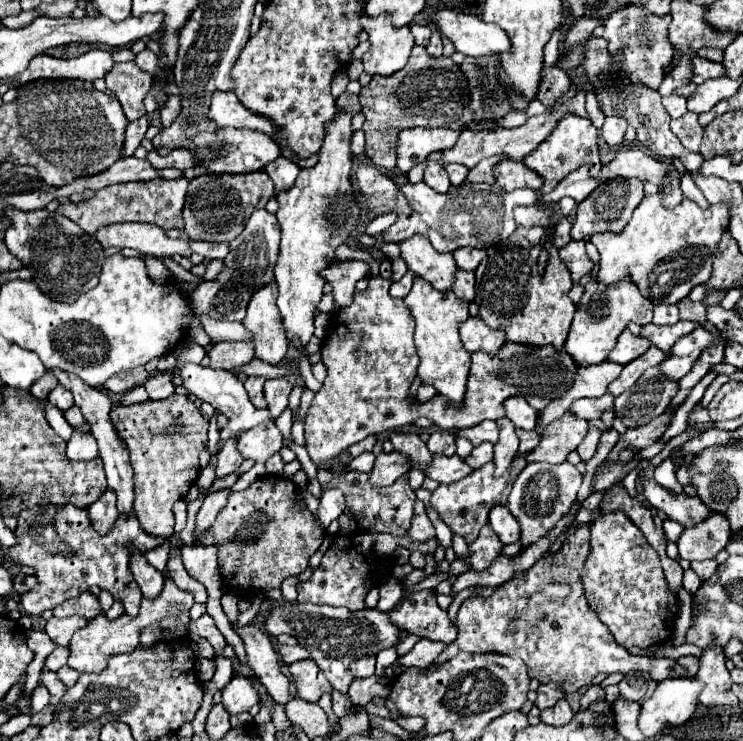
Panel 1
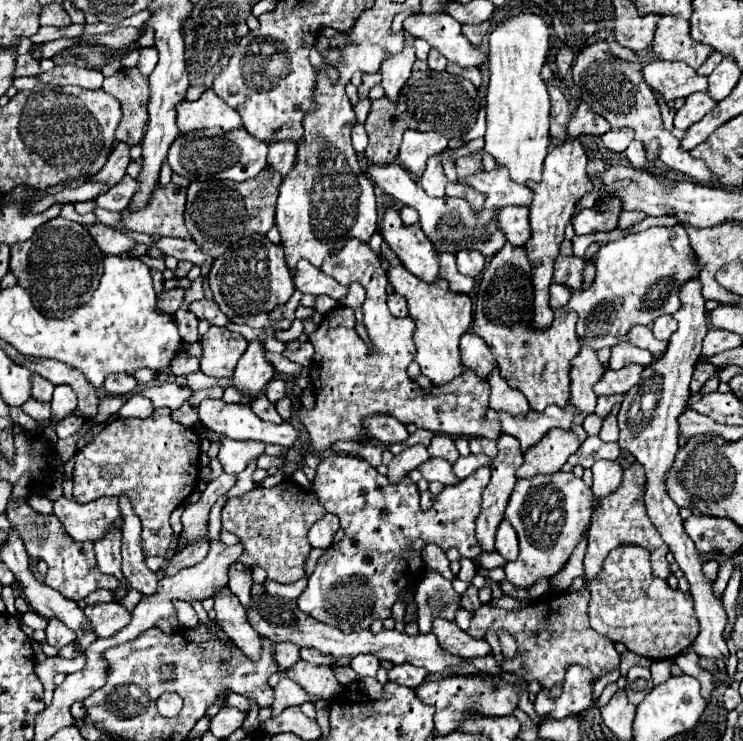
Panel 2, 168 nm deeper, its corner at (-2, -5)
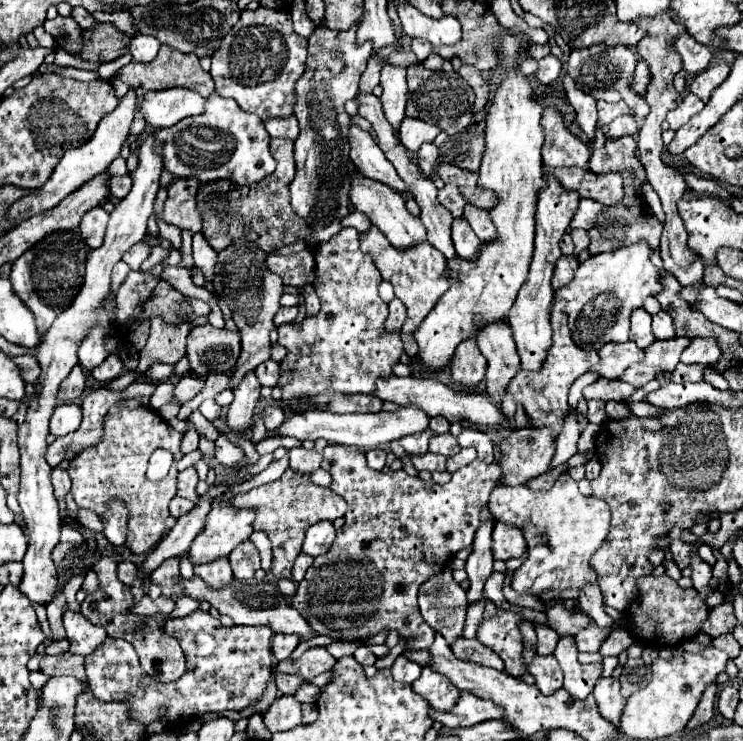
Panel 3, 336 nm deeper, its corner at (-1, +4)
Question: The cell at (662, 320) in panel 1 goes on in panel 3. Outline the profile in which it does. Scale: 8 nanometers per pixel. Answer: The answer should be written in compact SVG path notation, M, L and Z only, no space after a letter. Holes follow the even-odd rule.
M660 311L658 315L652 317L652 331L654 331L656 339L670 339L670 337L676 337L674 321L672 321L670 315L666 315L666 311Z

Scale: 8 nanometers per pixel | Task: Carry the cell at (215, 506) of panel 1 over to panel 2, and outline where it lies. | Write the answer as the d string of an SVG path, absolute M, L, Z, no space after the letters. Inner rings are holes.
M201 540L197 544L191 544L187 546L181 554L175 554L171 558L171 562L165 566L165 576L173 576L179 568L185 568L185 566L193 566L197 564L205 554L207 554L207 546L209 546L209 540Z

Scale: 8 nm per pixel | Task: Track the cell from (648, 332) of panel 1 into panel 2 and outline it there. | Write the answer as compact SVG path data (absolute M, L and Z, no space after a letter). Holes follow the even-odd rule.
M633 326L633 328L629 330L627 338L629 338L629 342L631 342L633 346L643 348L643 350L649 350L653 356L661 356L661 354L665 352L665 348L667 348L667 342L657 340L647 326Z

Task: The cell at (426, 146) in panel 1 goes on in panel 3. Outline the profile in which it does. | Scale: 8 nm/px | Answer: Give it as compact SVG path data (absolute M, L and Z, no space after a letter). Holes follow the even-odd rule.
M406 117L400 125L400 139L412 153L416 153L422 143L432 143L438 133L440 133L438 125L430 125L412 117Z

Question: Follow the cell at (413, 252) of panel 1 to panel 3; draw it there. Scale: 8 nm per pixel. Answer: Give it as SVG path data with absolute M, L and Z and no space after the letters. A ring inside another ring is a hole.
M356 175L352 179L352 191L350 191L350 201L352 201L352 207L358 209L360 213L368 215L368 219L372 221L372 225L376 225L386 237L388 241L396 247L396 249L408 249L408 247L414 247L422 241L426 241L426 227L422 225L420 217L414 217L406 205L404 205L404 197L382 185L382 183L376 183L376 181L370 181L366 179L364 175Z

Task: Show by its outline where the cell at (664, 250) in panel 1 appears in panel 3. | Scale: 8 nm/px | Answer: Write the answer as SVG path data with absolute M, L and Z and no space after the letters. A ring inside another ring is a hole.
M636 241L606 253L590 255L574 273L574 279L556 291L558 299L566 301L564 311L568 313L568 325L576 345L586 351L598 351L604 343L626 341L630 313L646 301L646 297L656 297L662 291L660 273L650 261L650 245L646 241Z

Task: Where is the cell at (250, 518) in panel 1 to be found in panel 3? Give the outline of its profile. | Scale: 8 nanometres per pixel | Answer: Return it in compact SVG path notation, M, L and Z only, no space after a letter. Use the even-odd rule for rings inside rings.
M288 469L278 481L272 481L268 485L260 485L246 493L234 495L230 503L232 503L232 507L238 507L238 509L254 509L254 513L256 513L254 529L266 533L268 539L272 541L272 553L274 553L272 575L278 579L292 577L292 565L302 549L306 527L310 527L318 521L324 521L324 519L334 521L346 513L346 501L342 497L338 497L328 487L314 485L308 475L296 473L292 469Z

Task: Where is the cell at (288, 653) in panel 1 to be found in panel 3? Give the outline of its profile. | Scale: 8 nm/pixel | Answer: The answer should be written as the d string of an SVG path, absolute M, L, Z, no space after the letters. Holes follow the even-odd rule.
M278 633L278 635L274 635L274 637L272 637L272 653L274 653L274 657L276 657L278 661L288 659L288 657L290 657L290 653L296 649L296 645L298 645L298 643L300 643L300 639L298 639L298 637Z

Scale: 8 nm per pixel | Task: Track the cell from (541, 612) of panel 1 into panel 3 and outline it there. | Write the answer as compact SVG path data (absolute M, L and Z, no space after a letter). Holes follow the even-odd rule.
M590 619L588 627L584 627L578 635L576 635L576 645L578 645L578 651L588 651L588 653L596 653L600 651L600 645L602 641L610 635L612 629L600 629L596 625L596 621Z

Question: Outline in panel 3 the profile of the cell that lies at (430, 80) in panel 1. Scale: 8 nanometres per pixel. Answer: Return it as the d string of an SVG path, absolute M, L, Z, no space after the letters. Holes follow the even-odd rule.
M422 63L408 67L408 105L406 115L434 123L446 133L460 133L474 121L474 91L458 73L438 73L426 69Z

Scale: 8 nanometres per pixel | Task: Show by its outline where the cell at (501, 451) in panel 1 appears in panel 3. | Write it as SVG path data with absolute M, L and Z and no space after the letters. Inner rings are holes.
M494 519L490 521L484 521L476 535L474 535L474 545L472 545L472 553L466 561L466 573L468 573L468 581L470 581L470 587L468 587L468 601L474 603L482 597L482 587L486 583L486 579L490 577L492 573L492 527L494 527Z

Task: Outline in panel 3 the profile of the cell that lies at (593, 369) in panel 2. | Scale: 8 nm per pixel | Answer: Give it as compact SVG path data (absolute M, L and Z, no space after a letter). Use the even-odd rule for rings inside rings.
M574 413L566 415L564 427L556 439L556 455L552 459L552 467L568 461L576 451L578 451L578 439L580 439L580 421L576 419Z

